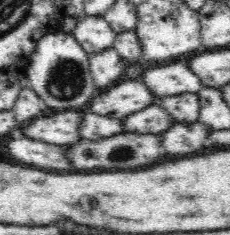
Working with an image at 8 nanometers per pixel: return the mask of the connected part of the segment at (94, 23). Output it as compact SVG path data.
M84 16L74 27L72 34L88 55L112 48L117 36L103 16Z

